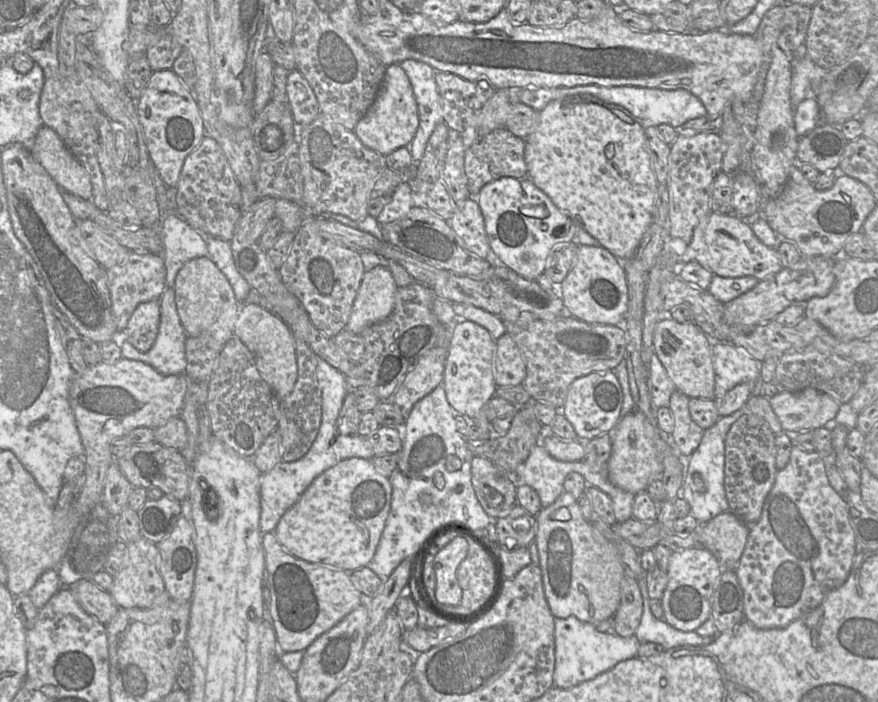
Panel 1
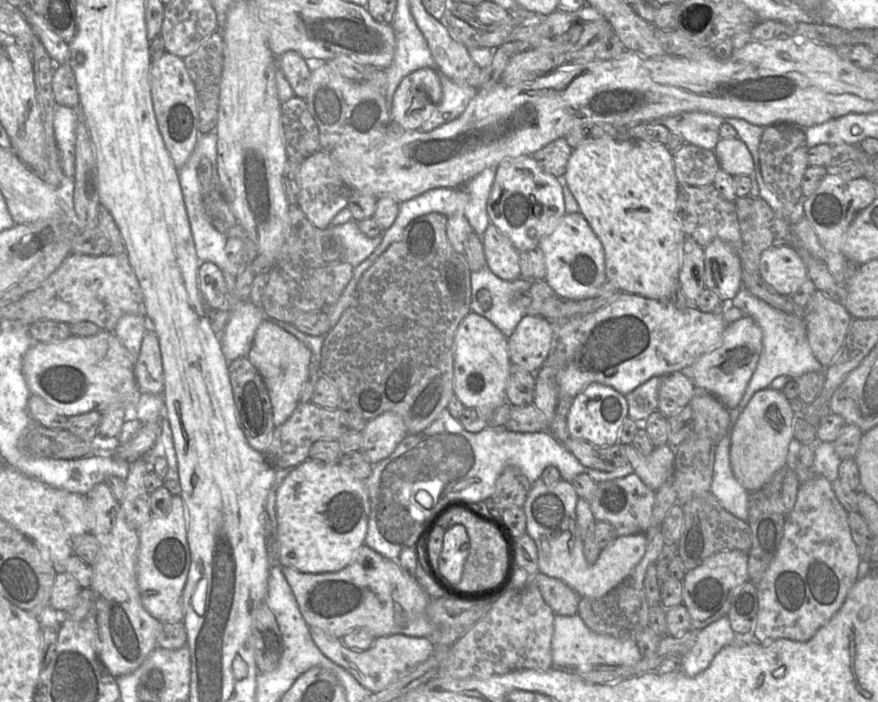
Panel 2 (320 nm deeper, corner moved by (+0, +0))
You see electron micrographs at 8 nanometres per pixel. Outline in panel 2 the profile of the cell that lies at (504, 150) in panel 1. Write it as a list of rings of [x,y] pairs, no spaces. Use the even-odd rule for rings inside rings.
[[[558,138],[532,154],[539,166],[554,177],[565,175],[573,148],[565,138]]]

